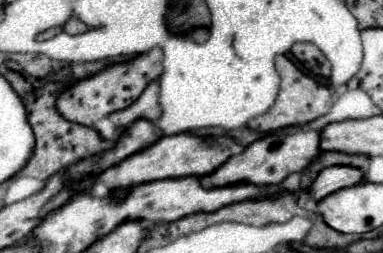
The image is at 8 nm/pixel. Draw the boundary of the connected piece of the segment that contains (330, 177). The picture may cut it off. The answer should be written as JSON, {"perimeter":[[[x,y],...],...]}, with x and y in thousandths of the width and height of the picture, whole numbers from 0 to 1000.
{"perimeter":[[[867,656],[867,664],[846,664],[830,704],[815,727],[809,767],[825,791],[851,783],[867,759],[883,759],[893,743],[924,735],[935,727],[945,704],[945,680],[935,664],[914,664],[914,656]]]}

